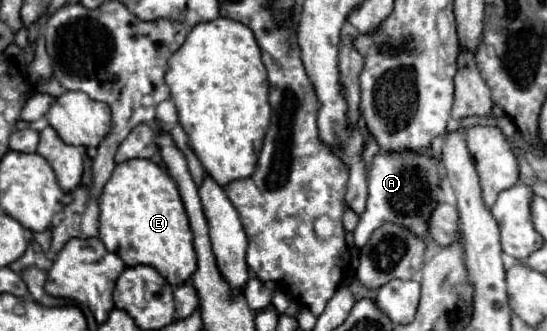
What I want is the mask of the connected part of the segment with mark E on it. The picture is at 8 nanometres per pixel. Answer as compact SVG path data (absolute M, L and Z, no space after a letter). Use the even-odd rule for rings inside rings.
M130 159L116 165L98 205L100 239L128 267L150 265L172 287L184 285L194 275L198 265L188 217L176 183L162 167L148 159Z

